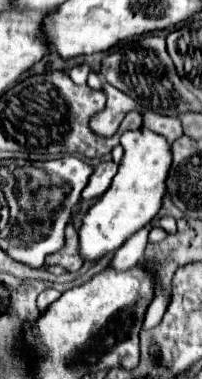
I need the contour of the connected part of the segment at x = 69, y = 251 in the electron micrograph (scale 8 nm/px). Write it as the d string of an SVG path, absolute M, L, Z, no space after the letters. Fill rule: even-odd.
M72 224L66 226L66 246L62 248L62 252L50 254L44 266L48 264L60 264L70 272L76 272L84 264L78 256L78 234L76 234L76 228L72 228Z

